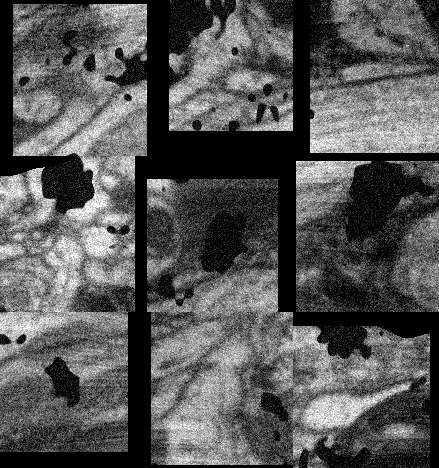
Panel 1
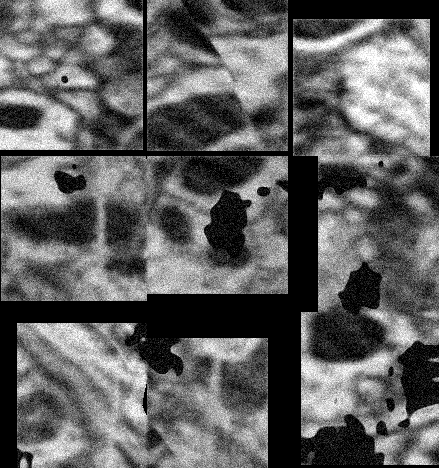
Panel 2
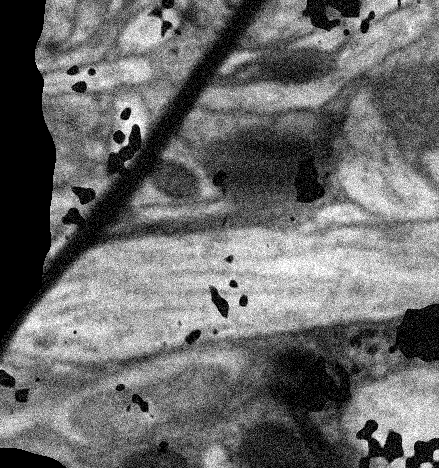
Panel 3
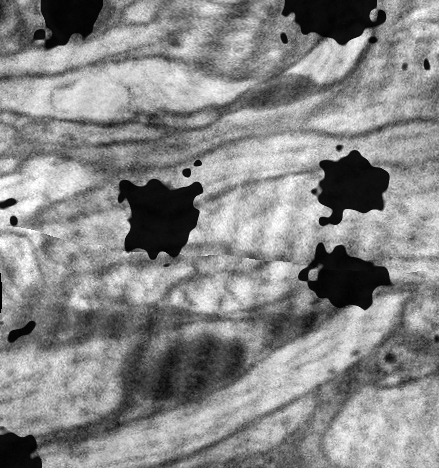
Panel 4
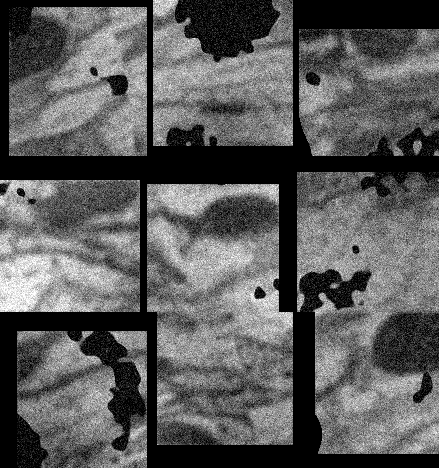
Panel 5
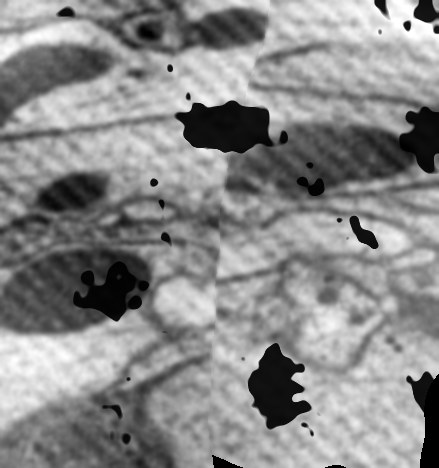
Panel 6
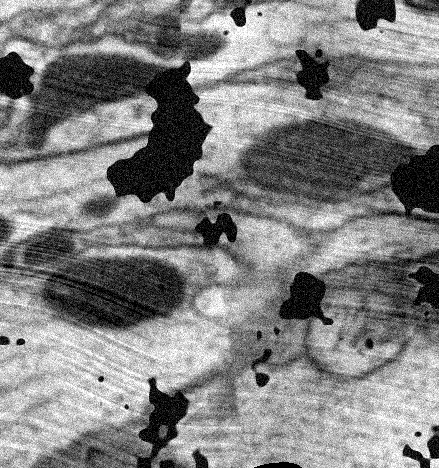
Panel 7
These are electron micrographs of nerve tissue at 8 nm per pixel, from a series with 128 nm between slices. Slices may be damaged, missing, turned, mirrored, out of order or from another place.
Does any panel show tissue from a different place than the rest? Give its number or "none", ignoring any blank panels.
2

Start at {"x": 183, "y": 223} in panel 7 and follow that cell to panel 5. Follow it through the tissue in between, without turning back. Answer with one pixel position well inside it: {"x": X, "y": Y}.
{"x": 203, "y": 381}

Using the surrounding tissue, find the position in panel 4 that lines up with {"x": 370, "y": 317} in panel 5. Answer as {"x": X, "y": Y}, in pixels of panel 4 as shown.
{"x": 112, "y": 349}

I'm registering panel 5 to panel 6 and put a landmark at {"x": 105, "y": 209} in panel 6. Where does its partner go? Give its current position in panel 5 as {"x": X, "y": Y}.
{"x": 161, "y": 386}

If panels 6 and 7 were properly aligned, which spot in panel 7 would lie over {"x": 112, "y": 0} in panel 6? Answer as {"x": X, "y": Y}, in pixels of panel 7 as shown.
{"x": 138, "y": 15}

